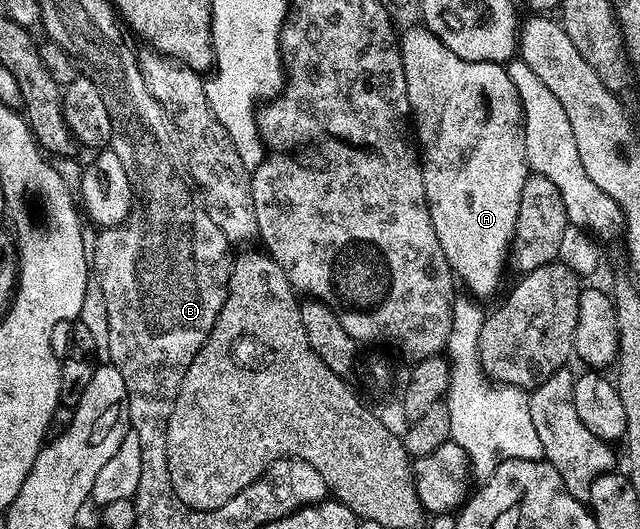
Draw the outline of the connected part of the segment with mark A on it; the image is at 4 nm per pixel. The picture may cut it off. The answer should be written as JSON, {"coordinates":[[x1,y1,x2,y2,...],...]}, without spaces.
{"coordinates":[[408,56,408,71,405,72,408,101,414,117,414,136,418,141,419,151,422,153,423,168,421,172,425,182,425,196,428,199,430,218,433,220,434,230,437,231,438,242,441,243,442,250,445,251,445,258,449,260,449,265,458,277,459,283,463,287,465,284,469,288,465,289,473,297,492,296,500,284,500,279,504,276,504,263,508,260,508,248,510,252,510,245,516,235,516,223,520,214,524,183,528,181,530,175,528,151,524,148,524,105,520,101,521,89,516,88,511,74,504,69,507,67,500,62,491,60,474,62,473,60,463,60,457,56,454,60,444,60,444,64,452,64,452,68,416,68,416,64,412,64,412,56]]}

